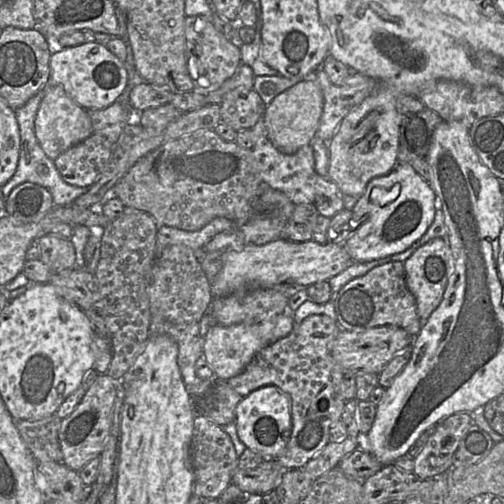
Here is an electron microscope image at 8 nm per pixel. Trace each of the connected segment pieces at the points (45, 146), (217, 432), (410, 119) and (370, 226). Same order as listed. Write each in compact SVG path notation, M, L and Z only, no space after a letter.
M48 84L35 118L35 135L47 157L55 160L92 134L93 127L88 111L73 101L62 86Z
M195 415L191 441L191 460L194 473L193 495L206 499L219 499L232 482L233 472L238 467L238 459L233 442L223 428L205 416Z
M424 108L412 114L400 115L399 145L420 157L426 157L433 132L443 119L435 111Z
M398 162L387 175L371 179L357 199L351 211L358 228L343 246L353 262L401 253L424 235L434 220L436 209L440 209L439 204L429 183L409 164Z

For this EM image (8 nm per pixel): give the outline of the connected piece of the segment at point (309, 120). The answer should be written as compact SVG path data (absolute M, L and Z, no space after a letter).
M301 80L276 95L264 112L264 122L272 144L284 154L293 154L309 144L317 131L323 104L322 90L314 80Z

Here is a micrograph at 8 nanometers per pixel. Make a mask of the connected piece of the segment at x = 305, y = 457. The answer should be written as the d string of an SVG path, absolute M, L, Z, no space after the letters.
M309 315L300 324L295 325L291 333L257 352L244 370L227 380L227 383L243 397L252 391L267 385L281 388L291 397L292 431L285 449L276 460L288 469L303 467L329 441L329 431L334 422L341 419L346 400L340 394L340 384L344 370L332 355L333 341L341 328L335 320L326 315Z

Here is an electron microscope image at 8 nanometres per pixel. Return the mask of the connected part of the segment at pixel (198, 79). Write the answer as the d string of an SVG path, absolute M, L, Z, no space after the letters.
M186 16L184 21L186 66L197 94L207 95L217 90L231 77L240 63L240 48L218 31L214 24L199 16Z

